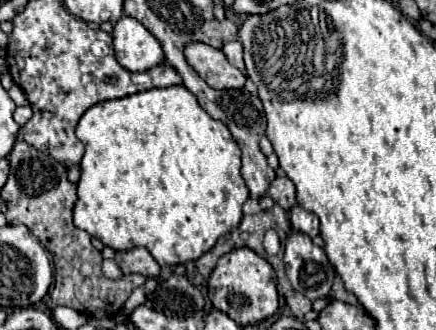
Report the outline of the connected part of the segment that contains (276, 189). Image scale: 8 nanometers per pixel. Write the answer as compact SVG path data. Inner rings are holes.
M275 177L267 189L267 193L275 199L275 203L279 203L285 211L289 211L297 199L295 199L295 185L291 179L287 177Z

